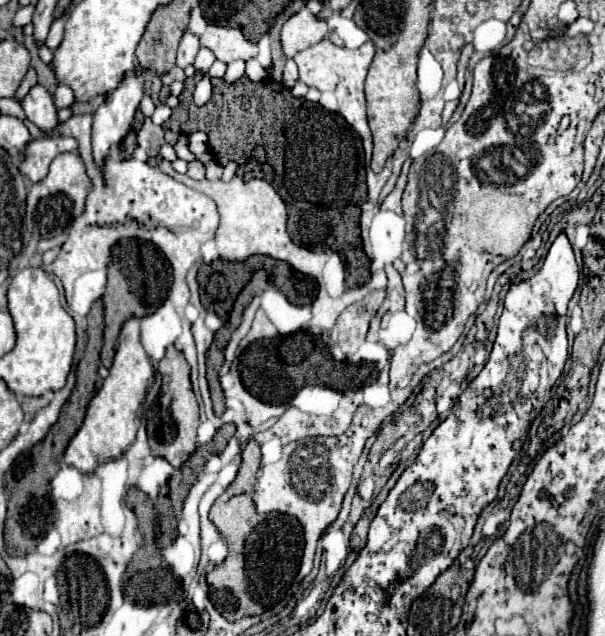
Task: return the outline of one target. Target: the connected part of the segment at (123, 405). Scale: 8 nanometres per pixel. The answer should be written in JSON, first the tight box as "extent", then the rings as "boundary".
{"extent":[65,316,155,474],"boundary":[[[131,316],[121,328],[119,346],[113,358],[113,366],[109,368],[109,376],[103,380],[103,386],[91,398],[85,420],[65,450],[65,464],[79,468],[83,474],[89,474],[95,472],[95,468],[105,460],[117,458],[127,450],[127,446],[135,440],[139,428],[137,412],[141,408],[141,402],[145,400],[147,386],[153,384],[153,372],[155,370],[149,362],[149,356],[139,342],[139,318]]]}

